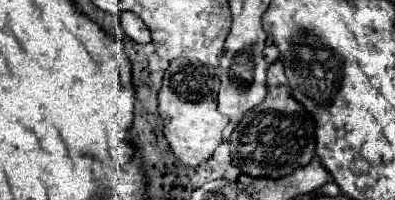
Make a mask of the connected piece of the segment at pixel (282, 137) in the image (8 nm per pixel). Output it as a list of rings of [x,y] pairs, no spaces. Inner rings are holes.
[[[278,59],[268,69],[268,95],[264,105],[254,107],[230,137],[234,163],[240,165],[242,171],[248,175],[282,177],[284,173],[292,173],[294,169],[312,161],[316,153],[314,129],[314,117],[290,95],[290,85],[284,75],[284,63]]]

